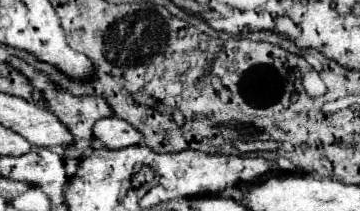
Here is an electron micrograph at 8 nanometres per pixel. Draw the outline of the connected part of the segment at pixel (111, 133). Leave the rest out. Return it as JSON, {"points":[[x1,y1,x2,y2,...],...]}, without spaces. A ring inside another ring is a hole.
{"points":[[115,115,99,119,93,127,93,135,99,141,103,141,107,149,123,149,123,147,131,147,143,141,143,135,139,135,139,131,131,127,131,123]]}

